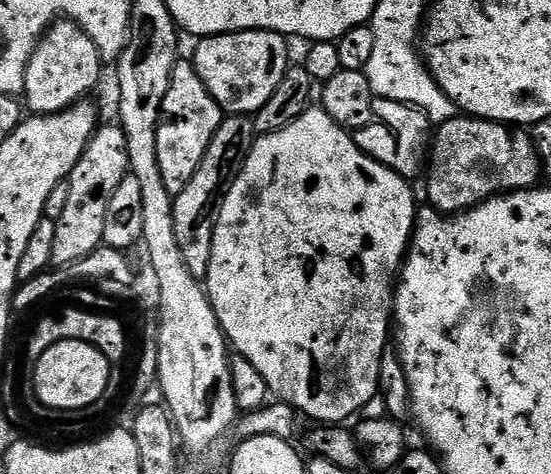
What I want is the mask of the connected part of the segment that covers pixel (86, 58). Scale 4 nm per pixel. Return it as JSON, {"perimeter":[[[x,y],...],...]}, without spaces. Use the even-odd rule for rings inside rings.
{"perimeter":[[[56,20],[43,34],[27,64],[21,94],[25,105],[27,100],[26,108],[31,108],[30,112],[35,115],[62,113],[70,105],[88,96],[87,92],[99,81],[99,65],[101,66],[99,49],[90,35],[74,21]]]}

